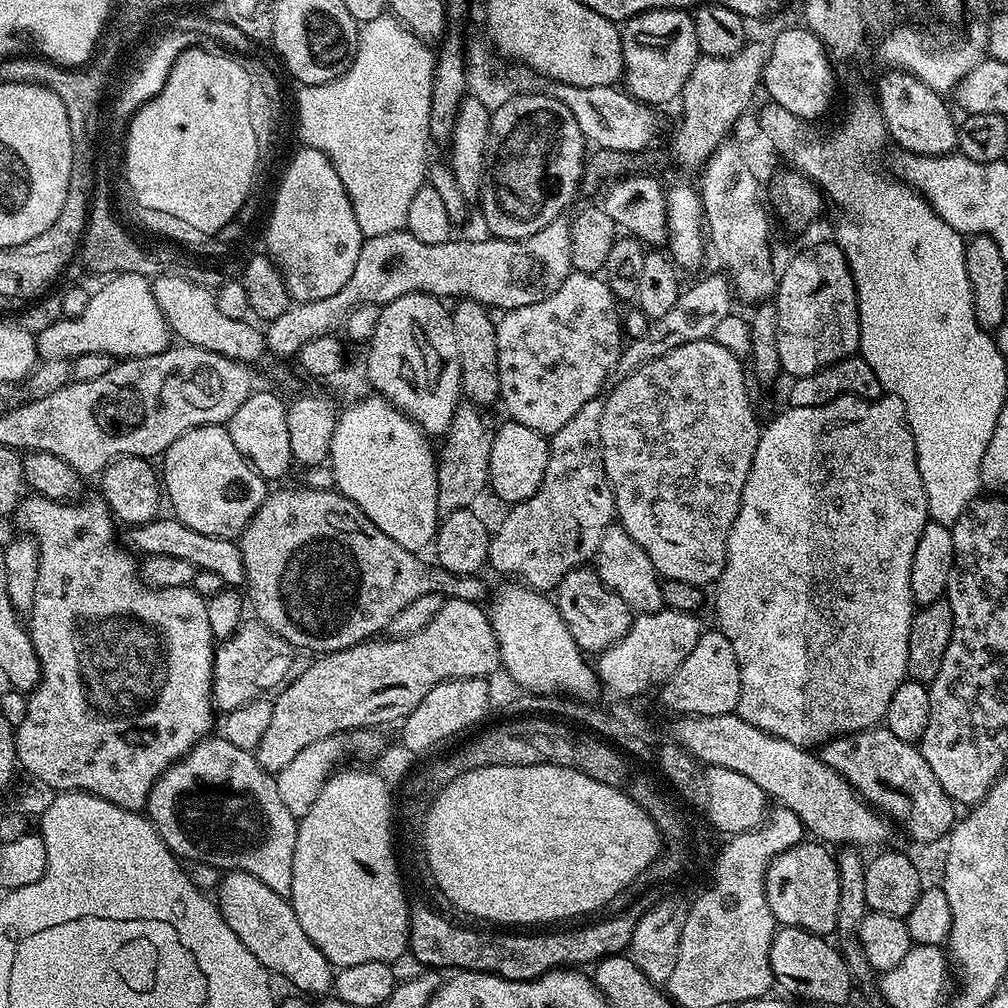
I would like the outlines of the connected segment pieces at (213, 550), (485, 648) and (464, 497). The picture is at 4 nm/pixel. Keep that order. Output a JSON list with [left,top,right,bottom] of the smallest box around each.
[[127,518,244,586],[254,599,501,774],[436,403,492,515]]

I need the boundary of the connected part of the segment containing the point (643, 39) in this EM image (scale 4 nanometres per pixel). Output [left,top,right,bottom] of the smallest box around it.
[620,8,701,106]

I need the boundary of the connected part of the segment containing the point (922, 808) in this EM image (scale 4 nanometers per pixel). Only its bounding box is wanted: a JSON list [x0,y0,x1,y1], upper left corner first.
[818,726,958,844]

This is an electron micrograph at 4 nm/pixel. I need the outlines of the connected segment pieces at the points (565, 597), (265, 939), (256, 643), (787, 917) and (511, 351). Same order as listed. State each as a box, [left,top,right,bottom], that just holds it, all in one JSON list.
[[554,566,634,654],[218,870,334,998],[212,618,294,714],[766,842,840,937],[496,270,626,438]]

